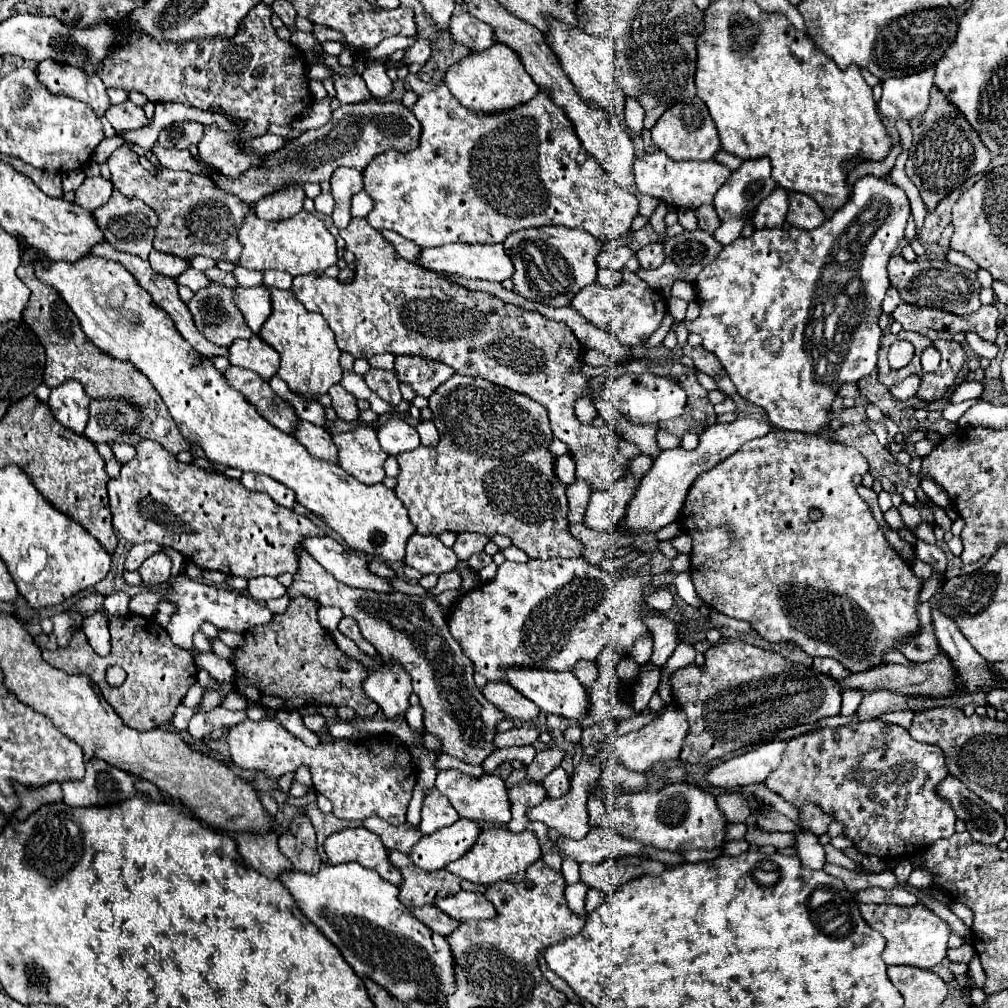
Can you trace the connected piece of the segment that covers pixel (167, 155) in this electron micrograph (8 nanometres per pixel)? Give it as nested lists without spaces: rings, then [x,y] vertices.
[[[159,142],[153,144],[151,152],[159,158],[159,162],[165,166],[165,168],[171,168],[171,170],[189,170],[193,174],[207,174],[201,170],[201,166],[193,160],[193,156],[189,154],[189,150],[175,150],[175,148],[163,148],[159,146]]]

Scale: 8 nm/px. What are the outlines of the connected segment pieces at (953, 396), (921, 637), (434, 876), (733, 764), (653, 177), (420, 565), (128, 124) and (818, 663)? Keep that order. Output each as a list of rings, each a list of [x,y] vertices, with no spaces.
[[[961,382],[961,384],[957,384],[951,390],[951,394],[947,398],[947,406],[949,404],[959,404],[959,402],[969,400],[969,398],[975,398],[977,392],[983,392],[983,386],[981,384],[977,384],[977,382]]]
[[[919,604],[917,608],[917,618],[919,618],[919,634],[913,636],[907,642],[897,644],[897,650],[913,662],[927,662],[929,658],[935,658],[935,652],[939,650],[939,644],[933,636],[933,624],[931,624],[931,612],[929,604]]]
[[[393,850],[389,852],[389,860],[403,874],[403,886],[399,886],[399,900],[407,908],[433,906],[435,898],[447,898],[461,892],[461,878],[449,874],[447,870],[425,872],[413,866],[409,854]]]
[[[773,740],[761,744],[753,752],[731,758],[727,762],[719,762],[709,770],[707,782],[719,788],[737,788],[737,786],[765,782],[765,778],[775,768],[779,768],[785,748],[787,740]]]
[[[657,150],[653,154],[645,154],[645,156],[637,158],[635,166],[633,166],[633,174],[635,174],[635,184],[641,194],[655,196],[675,208],[697,210],[703,204],[713,204],[715,192],[725,184],[731,170],[715,160],[677,162],[677,160],[671,160],[665,152]]]
[[[413,534],[407,542],[405,564],[417,568],[421,574],[443,574],[457,570],[459,560],[455,558],[455,552],[439,538]]]
[[[129,100],[119,104],[119,106],[111,106],[105,114],[105,118],[111,122],[111,126],[115,128],[115,132],[131,132],[131,130],[139,130],[143,126],[149,124],[145,112],[141,106],[131,104]]]
[[[813,658],[813,668],[835,680],[849,676],[849,672],[845,672],[845,668],[839,662],[835,662],[835,658]]]

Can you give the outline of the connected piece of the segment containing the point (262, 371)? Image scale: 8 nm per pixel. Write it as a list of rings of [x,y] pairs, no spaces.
[[[253,334],[249,340],[235,340],[231,344],[229,362],[253,370],[263,380],[269,380],[279,368],[279,354],[275,354],[267,342],[259,342],[259,336]]]

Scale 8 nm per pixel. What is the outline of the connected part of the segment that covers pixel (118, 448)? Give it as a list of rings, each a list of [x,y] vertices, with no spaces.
[[[121,442],[121,444],[111,444],[111,450],[115,452],[115,458],[121,462],[121,464],[127,464],[131,462],[131,458],[135,458],[135,448],[127,442]]]

